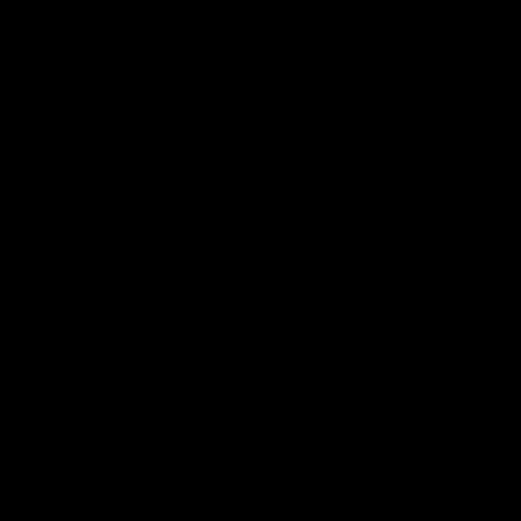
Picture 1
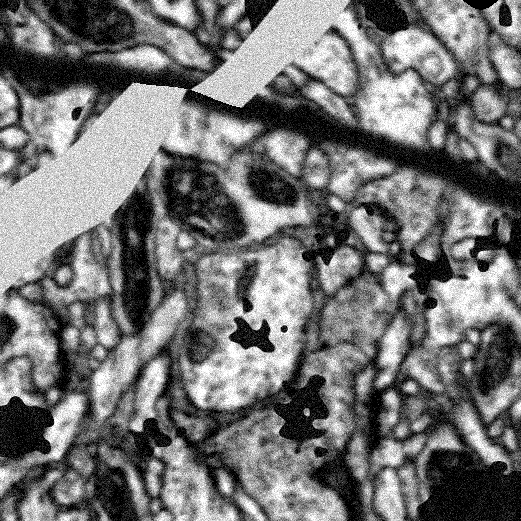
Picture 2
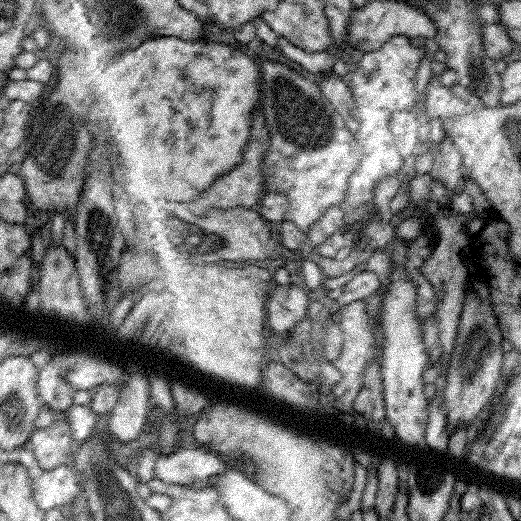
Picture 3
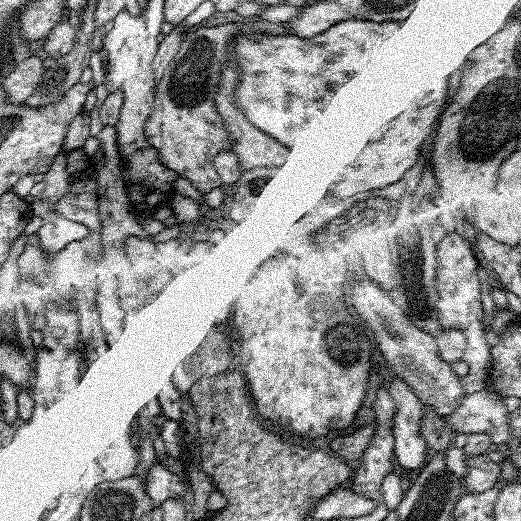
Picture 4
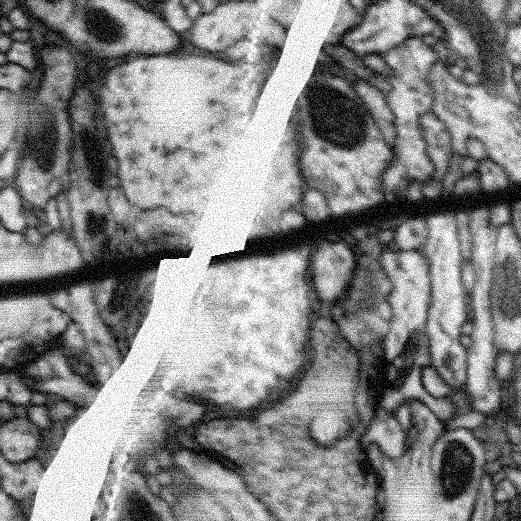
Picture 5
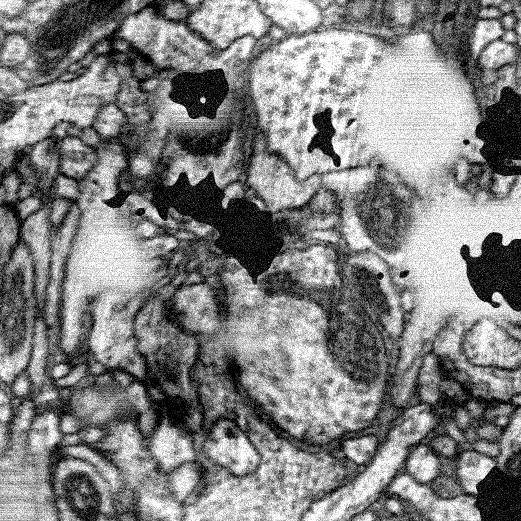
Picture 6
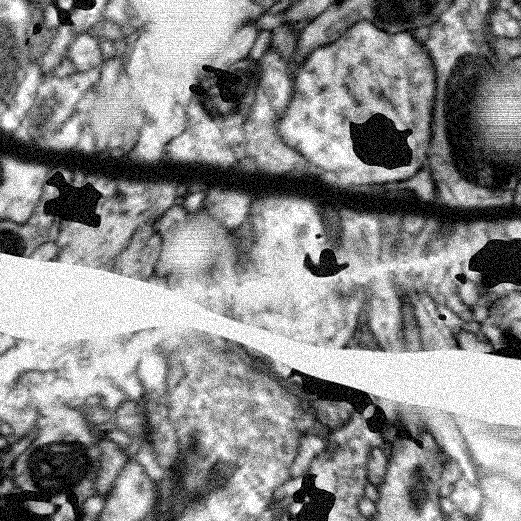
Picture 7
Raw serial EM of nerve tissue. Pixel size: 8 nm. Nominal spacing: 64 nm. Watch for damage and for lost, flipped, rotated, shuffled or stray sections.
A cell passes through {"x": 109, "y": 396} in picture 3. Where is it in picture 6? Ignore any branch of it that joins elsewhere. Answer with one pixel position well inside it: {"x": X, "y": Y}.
{"x": 443, "y": 445}

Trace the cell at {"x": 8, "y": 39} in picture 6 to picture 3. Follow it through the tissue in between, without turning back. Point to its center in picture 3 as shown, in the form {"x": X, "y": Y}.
{"x": 498, "y": 45}

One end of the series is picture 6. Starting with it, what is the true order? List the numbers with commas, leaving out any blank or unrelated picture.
6, 5, 3, 4, 2, 7

